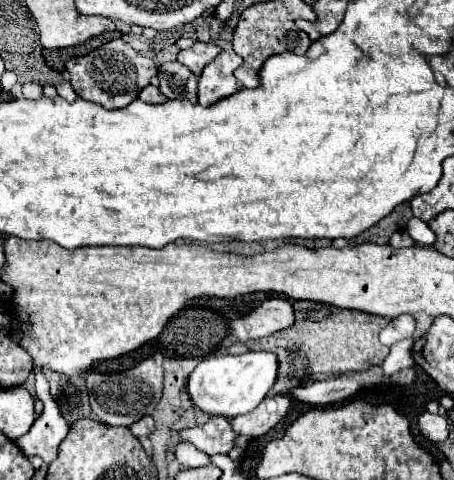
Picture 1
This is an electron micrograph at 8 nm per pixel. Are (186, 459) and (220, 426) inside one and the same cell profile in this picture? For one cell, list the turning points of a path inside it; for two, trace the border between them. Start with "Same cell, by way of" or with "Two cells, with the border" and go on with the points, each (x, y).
Two cells, with the border (185, 442), (192, 443), (192, 445), (195, 445), (198, 449), (200, 449), (200, 451), (203, 451), (204, 453), (207, 453), (211, 456)

